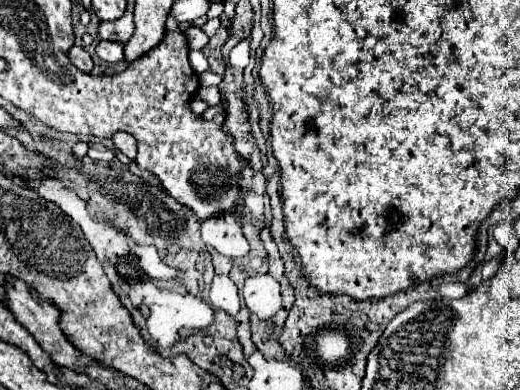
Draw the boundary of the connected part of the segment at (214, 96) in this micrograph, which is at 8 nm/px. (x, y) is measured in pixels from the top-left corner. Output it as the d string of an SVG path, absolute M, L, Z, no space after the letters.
M198 87L196 97L202 99L202 101L206 101L210 107L216 107L216 105L222 103L222 101L220 101L220 91L218 91L218 87Z

